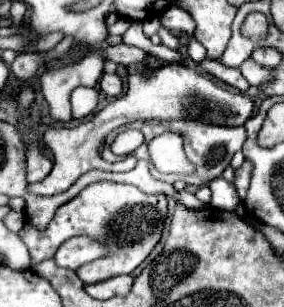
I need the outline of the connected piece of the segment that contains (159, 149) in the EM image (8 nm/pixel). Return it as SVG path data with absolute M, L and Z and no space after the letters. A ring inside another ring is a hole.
M177 133L176 139L168 139L168 137L153 139L148 144L148 151L155 168L164 174L168 174L168 172L192 174L194 172L194 168L188 164L188 160L184 156L183 140Z

